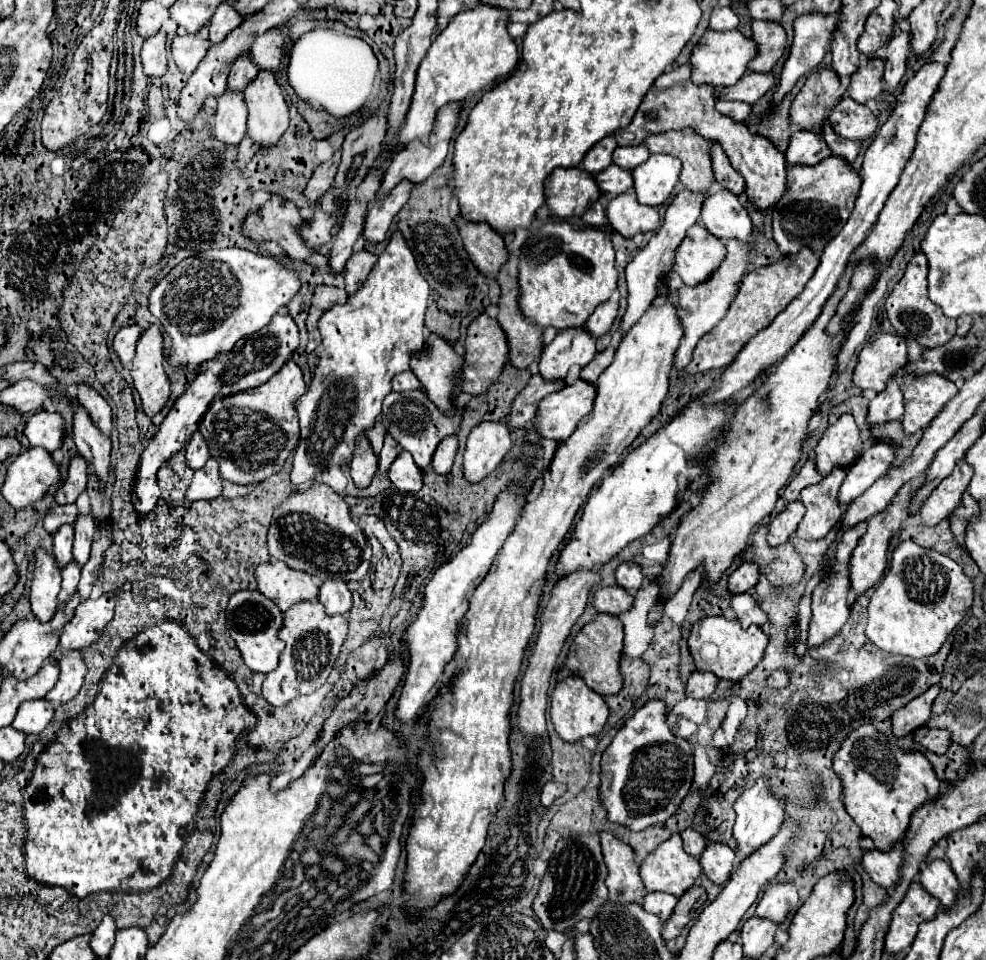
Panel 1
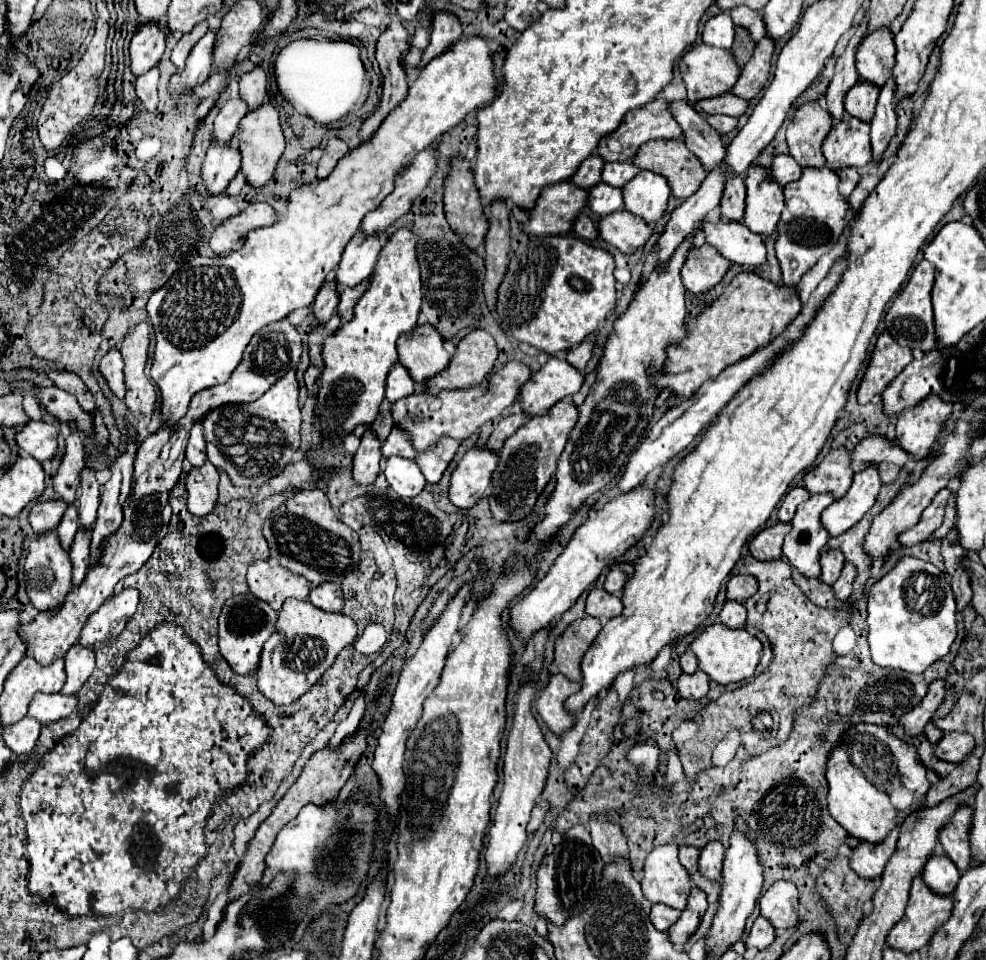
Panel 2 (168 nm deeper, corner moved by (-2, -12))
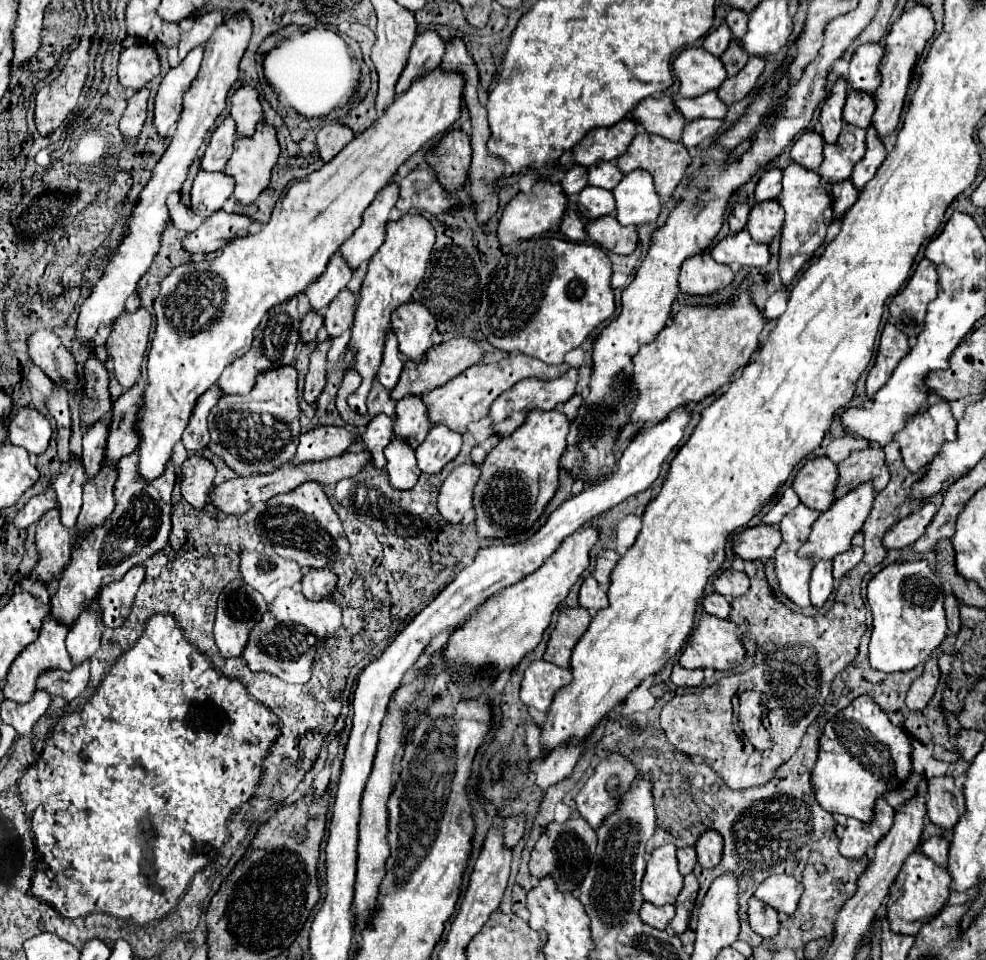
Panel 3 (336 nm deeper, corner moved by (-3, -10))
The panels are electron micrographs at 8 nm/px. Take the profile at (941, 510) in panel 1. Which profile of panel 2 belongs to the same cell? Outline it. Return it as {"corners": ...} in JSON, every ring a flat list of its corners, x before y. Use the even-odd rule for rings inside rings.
{"corners":[[943,488,933,498,933,502,923,510,921,520,911,530,907,530,907,532,903,532,899,536,899,544,903,544,903,546,915,546,915,544,925,542,941,526,943,512,945,512,945,506,947,506,949,496,951,496,951,490,949,488]]}

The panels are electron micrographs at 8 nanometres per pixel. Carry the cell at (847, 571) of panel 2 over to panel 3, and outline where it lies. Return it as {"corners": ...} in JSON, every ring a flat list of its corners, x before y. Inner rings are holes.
{"corners":[[850,546,846,552,842,552,840,556,834,558,834,580,838,582,840,578,844,578,864,556,864,548,862,546]]}

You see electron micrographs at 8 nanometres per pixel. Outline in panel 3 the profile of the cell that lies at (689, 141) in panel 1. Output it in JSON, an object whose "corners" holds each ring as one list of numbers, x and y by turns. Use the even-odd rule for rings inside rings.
{"corners":[[638,132,634,136,634,140,630,142,626,154,618,158,616,166,624,174,628,174,628,172,632,172,636,168,642,168,642,170,650,172,652,178,654,178,654,188,656,188,660,200,666,202,672,196,674,188,680,184,680,180,686,176,688,164,690,164,690,154,688,154,688,150,684,148,682,142,672,142,672,140,664,138,664,136,656,136,656,134,648,134,648,132]]}

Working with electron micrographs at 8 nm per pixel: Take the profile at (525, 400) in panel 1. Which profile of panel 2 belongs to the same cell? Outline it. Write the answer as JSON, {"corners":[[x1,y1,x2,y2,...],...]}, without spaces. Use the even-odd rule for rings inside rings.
{"corners":[[517,410,517,412,513,412,513,414,509,414,507,418,503,418,503,420,495,426,495,430,493,430,493,434,491,434,489,442,487,442,487,448,499,452,499,450,503,448,505,440,507,440,511,434,515,434,515,430,521,428,529,418,531,418,531,416,529,416,527,412,523,412,523,410]]}

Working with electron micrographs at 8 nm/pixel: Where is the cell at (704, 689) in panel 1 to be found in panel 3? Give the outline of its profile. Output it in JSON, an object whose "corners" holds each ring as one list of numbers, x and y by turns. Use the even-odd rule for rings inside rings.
{"corners":[[674,664,670,682,680,686,680,688,696,688,696,686,700,686,702,678,704,678,702,670,686,670,680,664]]}

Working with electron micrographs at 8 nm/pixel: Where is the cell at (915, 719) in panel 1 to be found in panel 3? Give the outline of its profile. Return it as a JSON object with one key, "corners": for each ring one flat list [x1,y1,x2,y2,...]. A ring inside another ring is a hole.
{"corners":[[932,658,932,660,928,660,928,664,924,664,922,676,912,682,912,686,908,690,908,696,906,696,906,706,910,710,922,710,922,708,926,708,926,704,930,702,930,698,936,692,938,680,940,680,938,660]]}

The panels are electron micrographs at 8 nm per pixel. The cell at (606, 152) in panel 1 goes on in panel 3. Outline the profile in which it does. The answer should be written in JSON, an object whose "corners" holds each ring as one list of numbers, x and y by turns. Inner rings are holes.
{"corners":[[572,166,564,178,560,180,560,186,564,188,564,194,578,194,584,186,588,184,588,176,586,176,586,168,584,166]]}

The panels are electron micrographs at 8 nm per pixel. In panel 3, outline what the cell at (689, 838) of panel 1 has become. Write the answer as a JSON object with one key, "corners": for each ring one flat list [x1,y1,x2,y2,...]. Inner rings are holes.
{"corners":[[678,848,678,868,680,874,686,876,692,872,692,868,696,866,696,850,694,848]]}

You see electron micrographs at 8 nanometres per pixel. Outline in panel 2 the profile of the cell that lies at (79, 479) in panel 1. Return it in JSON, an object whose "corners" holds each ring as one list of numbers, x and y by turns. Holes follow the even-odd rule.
{"corners":[[71,430,71,436,67,438,67,452,63,456,57,476,53,478,53,488,63,502,67,502,67,504,77,502,79,478,81,478,83,468,85,468,83,438,79,436,77,430]]}

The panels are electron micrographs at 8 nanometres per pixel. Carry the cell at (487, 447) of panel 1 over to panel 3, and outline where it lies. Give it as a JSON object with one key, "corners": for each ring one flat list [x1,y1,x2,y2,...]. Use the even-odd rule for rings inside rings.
{"corners":[[472,462,456,466,438,492,438,512,444,522,458,524,472,508,472,490,480,478,480,468]]}

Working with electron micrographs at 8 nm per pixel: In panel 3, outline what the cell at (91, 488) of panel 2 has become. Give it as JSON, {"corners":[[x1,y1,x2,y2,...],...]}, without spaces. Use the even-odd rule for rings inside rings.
{"corners":[[96,422,82,436,82,442,84,442,82,464,84,464,88,478,96,476,100,470,100,460,104,458,104,452,106,452,106,440,108,440,108,424,106,422]]}

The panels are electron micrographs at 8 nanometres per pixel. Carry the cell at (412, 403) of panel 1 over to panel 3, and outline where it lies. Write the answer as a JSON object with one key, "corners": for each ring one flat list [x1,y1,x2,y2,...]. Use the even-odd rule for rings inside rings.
{"corners":[[510,354,508,358,504,358,502,362,492,362,492,364,474,364,468,370,464,370,460,376,456,376,454,380,450,380,448,384,428,392,424,396,424,402,428,406,428,416,432,424,446,424,448,428,452,428,454,432,462,434,466,430,466,426,470,422,476,422,480,418,488,416,490,404,506,390,510,390,516,382,524,380,524,378,544,378,544,380,554,380,558,376,562,376,568,370,568,364,560,364,560,366,548,366,540,360,532,360,530,356,524,354]]}

